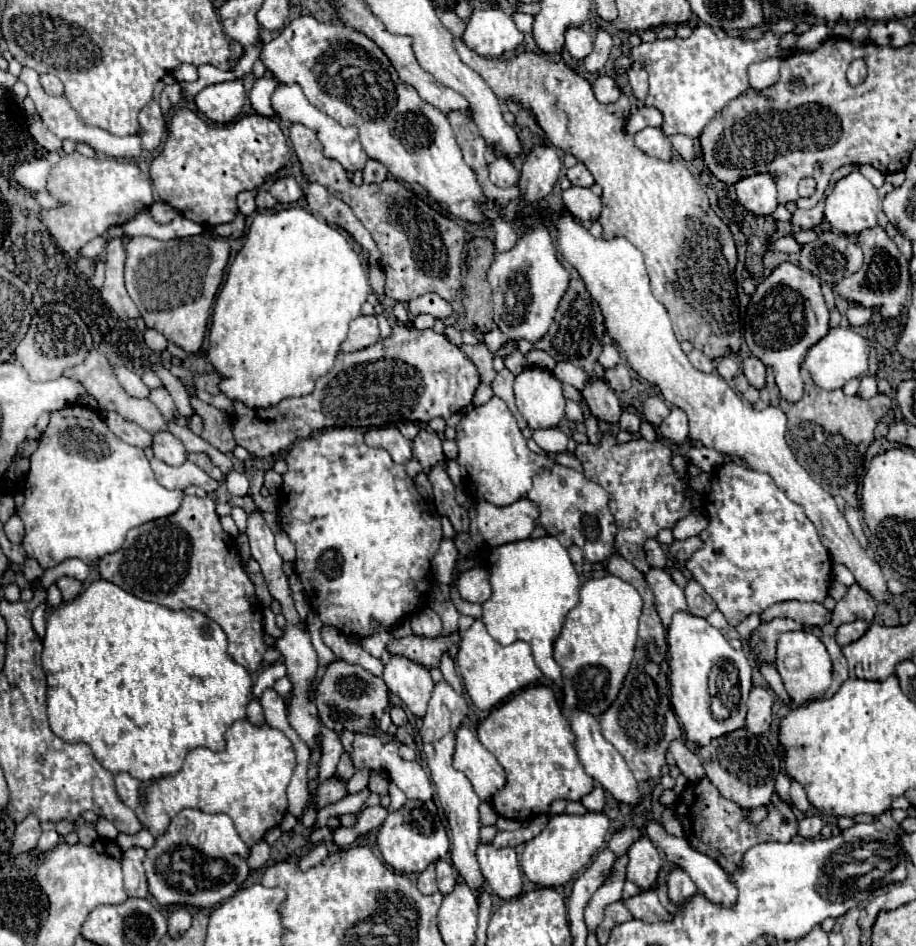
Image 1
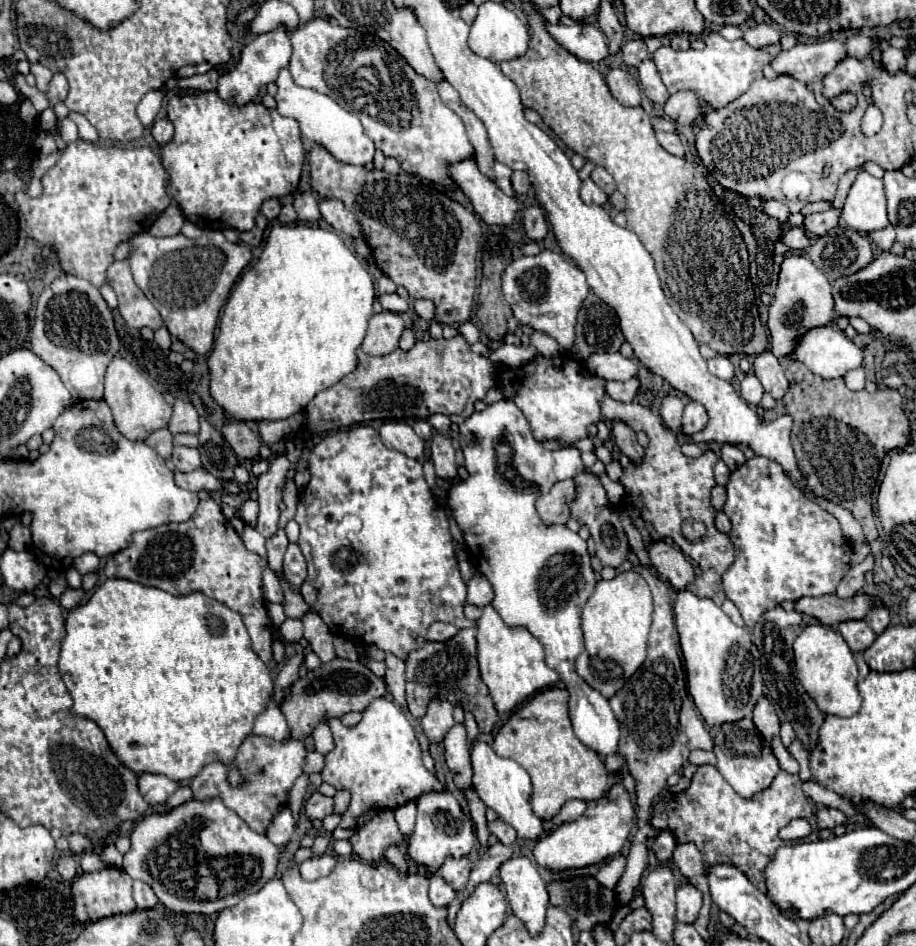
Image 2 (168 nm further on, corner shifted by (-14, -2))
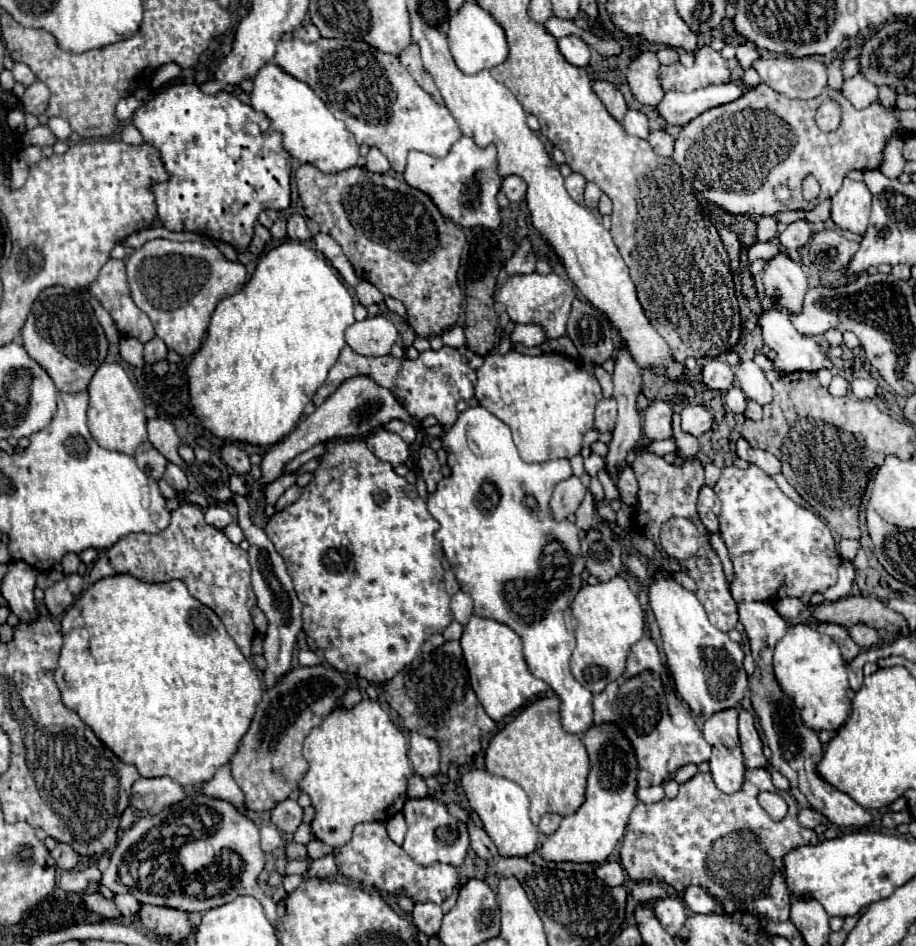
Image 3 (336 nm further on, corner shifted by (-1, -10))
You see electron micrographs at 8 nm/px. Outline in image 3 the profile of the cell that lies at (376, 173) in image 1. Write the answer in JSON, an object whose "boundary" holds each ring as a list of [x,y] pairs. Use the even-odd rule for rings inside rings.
{"boundary":[[[369,149],[365,169],[371,171],[371,173],[387,173],[389,171],[389,161],[383,157],[383,153],[379,153],[379,149]]]}

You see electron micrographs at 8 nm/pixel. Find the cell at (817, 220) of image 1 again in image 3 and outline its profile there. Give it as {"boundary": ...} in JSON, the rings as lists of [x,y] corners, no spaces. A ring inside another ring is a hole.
{"boundary":[[[795,221],[779,235],[779,241],[785,249],[799,249],[807,245],[809,239],[811,239],[811,227],[807,221]]]}

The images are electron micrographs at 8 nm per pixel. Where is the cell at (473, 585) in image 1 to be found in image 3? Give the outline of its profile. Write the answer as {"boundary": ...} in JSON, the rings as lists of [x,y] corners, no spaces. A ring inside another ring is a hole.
{"boundary":[[[463,591],[453,595],[451,597],[451,611],[455,615],[455,621],[465,625],[469,621],[469,617],[473,615],[473,599],[471,599],[471,595],[467,595]]]}

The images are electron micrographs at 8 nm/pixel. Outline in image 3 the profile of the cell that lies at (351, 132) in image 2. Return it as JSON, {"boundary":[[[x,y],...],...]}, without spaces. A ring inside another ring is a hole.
{"boundary":[[[269,63],[259,69],[257,77],[253,79],[251,107],[263,111],[271,119],[269,133],[281,131],[283,147],[301,163],[311,163],[323,173],[339,173],[357,165],[359,145],[355,143],[355,137],[351,137],[351,133],[345,129],[343,121],[333,117],[333,113],[323,105],[313,89],[309,89],[309,85],[295,81],[277,65]]]}

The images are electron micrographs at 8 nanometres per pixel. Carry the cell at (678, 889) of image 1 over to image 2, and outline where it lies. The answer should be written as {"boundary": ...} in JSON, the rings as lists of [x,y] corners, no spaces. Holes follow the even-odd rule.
{"boundary":[[[682,885],[676,891],[676,905],[678,905],[678,921],[694,923],[702,907],[702,893],[694,885]]]}

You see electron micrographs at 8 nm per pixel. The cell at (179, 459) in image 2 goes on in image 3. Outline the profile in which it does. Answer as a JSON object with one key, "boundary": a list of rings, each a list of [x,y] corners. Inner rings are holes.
{"boundary":[[[167,463],[167,469],[165,469],[165,481],[173,487],[173,489],[179,489],[179,491],[185,491],[187,489],[187,473],[181,469],[181,467],[177,467],[175,463]]]}

